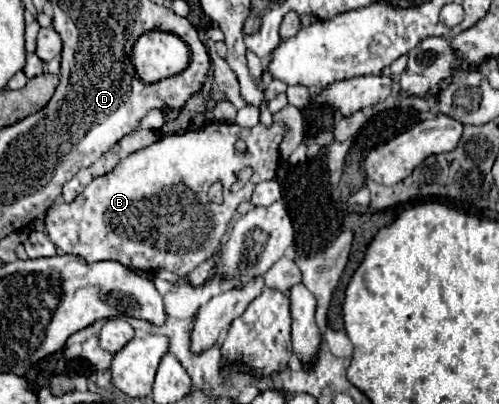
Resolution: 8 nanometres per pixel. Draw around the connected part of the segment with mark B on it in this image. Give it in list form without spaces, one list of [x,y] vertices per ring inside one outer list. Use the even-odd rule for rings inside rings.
[[[274,121],[270,127],[262,127],[262,123],[260,123],[260,125],[252,127],[252,129],[242,129],[242,127],[238,127],[236,123],[208,123],[208,125],[200,127],[198,131],[186,131],[186,133],[182,133],[182,135],[168,135],[168,137],[164,137],[164,139],[152,143],[150,147],[146,147],[146,149],[142,149],[142,151],[138,151],[138,153],[132,153],[130,157],[126,157],[124,161],[120,161],[118,167],[116,167],[112,173],[92,179],[92,183],[86,185],[84,193],[80,193],[74,203],[68,203],[68,205],[66,205],[66,203],[60,203],[54,211],[48,213],[48,217],[46,217],[46,231],[48,231],[50,239],[54,241],[54,245],[56,245],[58,249],[62,249],[64,253],[70,253],[70,255],[80,255],[80,257],[86,259],[88,263],[112,259],[112,261],[120,261],[122,265],[126,265],[126,267],[130,267],[130,269],[136,269],[136,271],[142,271],[142,269],[144,269],[144,271],[170,269],[170,271],[176,273],[176,275],[186,275],[186,273],[192,271],[196,265],[200,265],[202,261],[206,261],[208,257],[212,257],[214,249],[220,245],[220,237],[226,233],[226,227],[228,227],[228,223],[230,223],[230,219],[232,219],[232,213],[236,211],[236,207],[238,207],[242,201],[248,201],[250,195],[244,195],[244,191],[240,191],[240,193],[236,193],[236,195],[230,195],[230,187],[238,181],[238,173],[240,173],[244,167],[252,167],[252,169],[254,169],[254,175],[252,175],[252,179],[250,179],[250,185],[246,185],[248,191],[252,189],[252,185],[256,185],[256,183],[260,183],[260,181],[274,179],[274,173],[276,173],[276,167],[278,167],[278,147],[280,147],[284,135],[286,135],[286,125],[284,125],[284,123],[276,123],[276,121]],[[238,139],[242,139],[242,141],[246,143],[246,151],[244,151],[244,153],[238,153],[238,151],[236,151],[236,141],[238,141]],[[216,181],[220,181],[222,187],[224,187],[224,203],[222,203],[222,205],[214,205],[214,203],[210,203],[208,197],[206,197],[210,185],[216,183]]]

